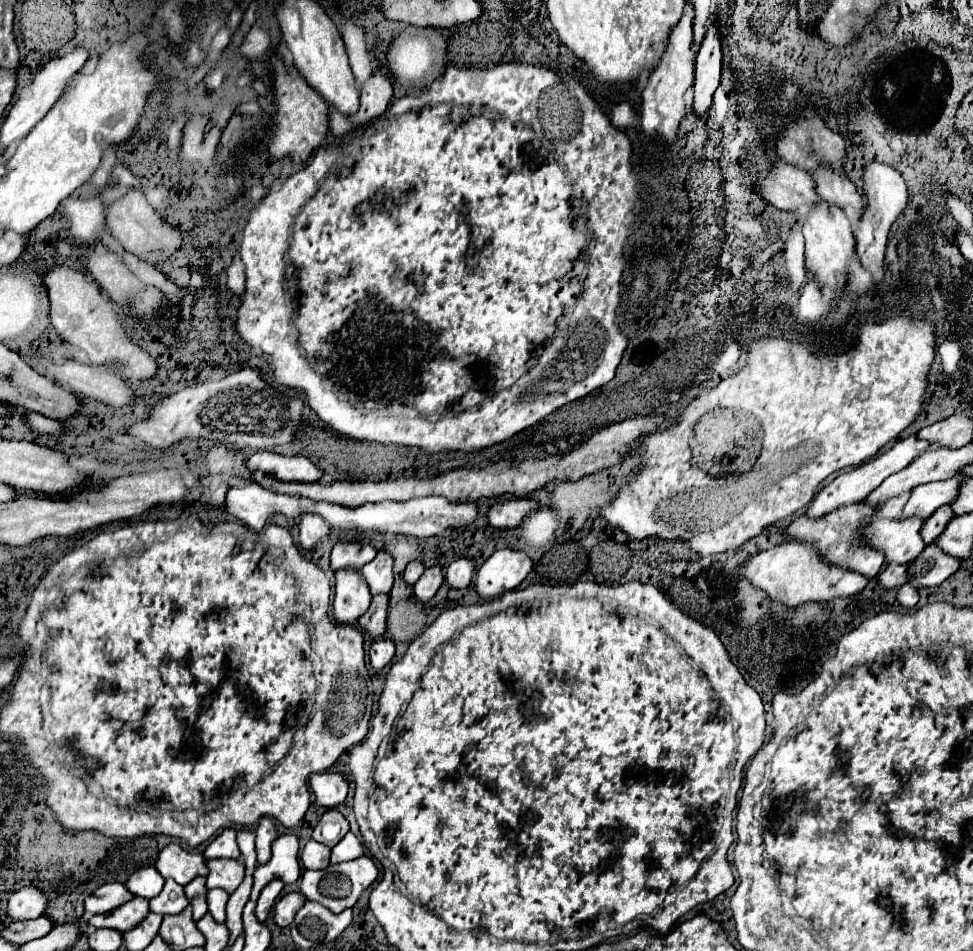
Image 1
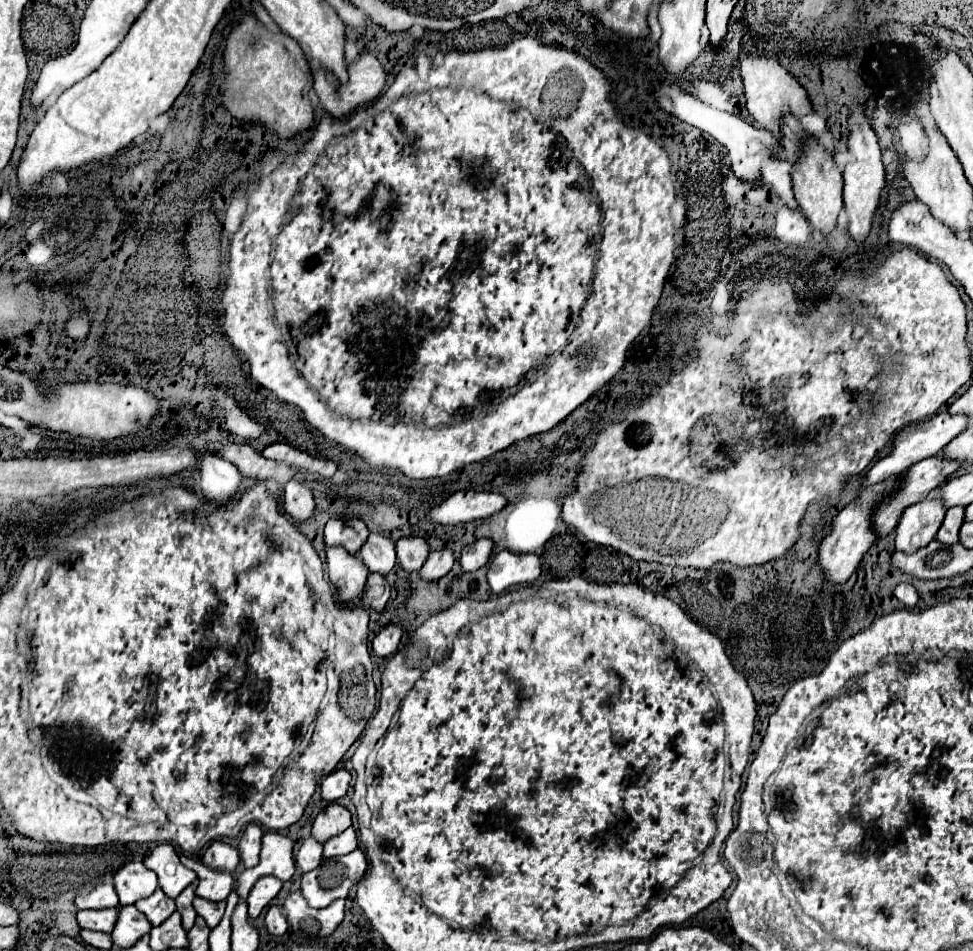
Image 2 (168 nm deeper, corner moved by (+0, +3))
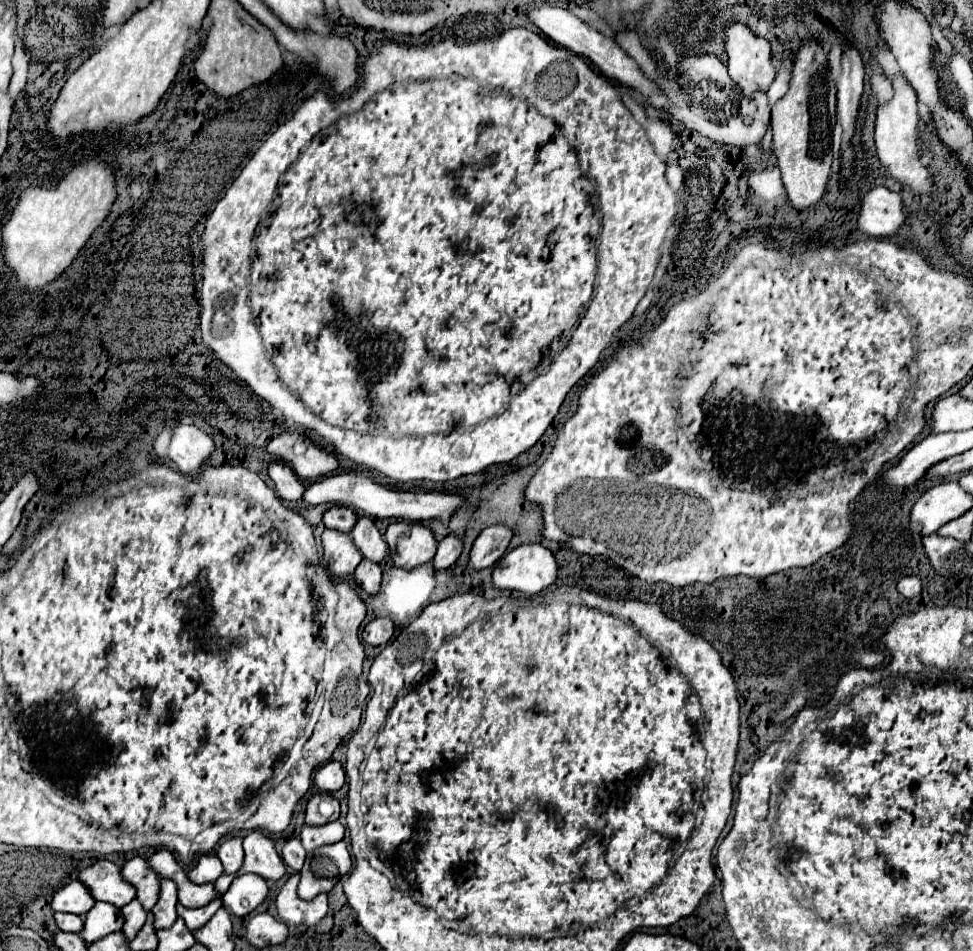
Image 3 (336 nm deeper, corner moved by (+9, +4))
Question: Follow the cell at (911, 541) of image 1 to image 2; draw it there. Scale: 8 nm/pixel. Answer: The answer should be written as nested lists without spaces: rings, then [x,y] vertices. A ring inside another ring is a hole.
[[[937,498],[909,506],[895,528],[895,550],[909,554],[927,546],[935,538],[943,516],[945,506]]]

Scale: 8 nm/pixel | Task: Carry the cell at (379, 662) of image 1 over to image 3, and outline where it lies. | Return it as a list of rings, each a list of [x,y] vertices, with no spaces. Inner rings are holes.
[[[374,619],[362,631],[364,643],[374,645],[374,647],[376,645],[386,645],[392,635],[394,635],[394,623],[390,619]]]

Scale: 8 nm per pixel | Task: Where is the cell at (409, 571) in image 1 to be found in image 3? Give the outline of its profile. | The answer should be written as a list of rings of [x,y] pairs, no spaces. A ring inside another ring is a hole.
[[[394,521],[388,525],[384,539],[388,543],[392,561],[398,567],[412,569],[434,559],[436,539],[422,523]]]

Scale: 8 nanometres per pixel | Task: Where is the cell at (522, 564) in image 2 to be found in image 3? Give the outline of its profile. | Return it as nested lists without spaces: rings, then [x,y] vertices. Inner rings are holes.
[[[540,543],[518,545],[494,567],[492,579],[498,589],[536,595],[556,581],[558,563],[550,549]]]

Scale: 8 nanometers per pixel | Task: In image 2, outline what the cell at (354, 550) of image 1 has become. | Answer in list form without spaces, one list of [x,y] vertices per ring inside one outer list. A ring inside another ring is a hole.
[[[333,518],[325,526],[325,544],[327,548],[343,546],[349,554],[357,554],[367,542],[369,530],[359,518]]]

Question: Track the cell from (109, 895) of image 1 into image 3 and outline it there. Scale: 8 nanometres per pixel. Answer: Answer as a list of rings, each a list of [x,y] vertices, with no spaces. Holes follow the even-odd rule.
[[[70,881],[62,889],[58,889],[50,901],[52,911],[64,911],[64,913],[76,913],[84,915],[88,909],[92,909],[96,901],[88,893],[88,889],[80,881]]]

